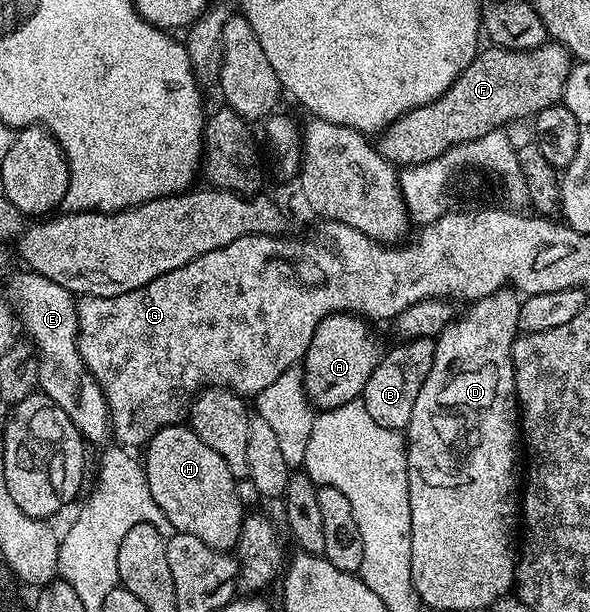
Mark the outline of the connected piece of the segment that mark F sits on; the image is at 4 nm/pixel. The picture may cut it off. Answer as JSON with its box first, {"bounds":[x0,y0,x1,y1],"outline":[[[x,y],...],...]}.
{"bounds":[376,40,572,168],"outline":[[[547,40],[535,50],[489,49],[479,52],[437,101],[410,110],[381,131],[376,145],[389,162],[398,168],[424,164],[453,146],[484,138],[492,128],[505,127],[505,122],[530,118],[562,102],[572,57],[559,42]]]}

